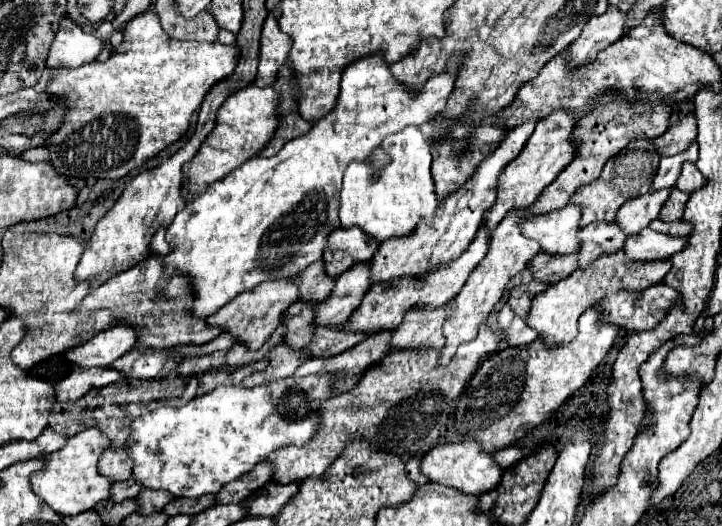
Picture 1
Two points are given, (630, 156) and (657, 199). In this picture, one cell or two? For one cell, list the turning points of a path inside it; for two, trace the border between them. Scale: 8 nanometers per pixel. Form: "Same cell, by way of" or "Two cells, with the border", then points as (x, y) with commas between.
Two cells, with the border (614, 221), (622, 204), (625, 204), (632, 198), (637, 198), (639, 195), (643, 196), (649, 193)

